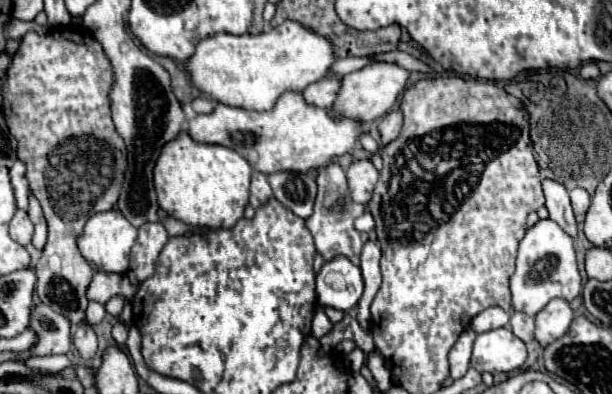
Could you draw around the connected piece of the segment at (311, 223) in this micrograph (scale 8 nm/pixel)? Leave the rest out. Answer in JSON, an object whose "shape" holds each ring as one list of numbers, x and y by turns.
{"shape":[[338,163,322,167,316,181,318,181,318,197,316,197,314,213,306,219,306,227,314,237,316,251,324,257,324,261,330,261,336,255,346,255,354,265,360,265,360,251,366,235,354,229,354,219,364,213,364,205,352,201,346,185,346,175]]}

